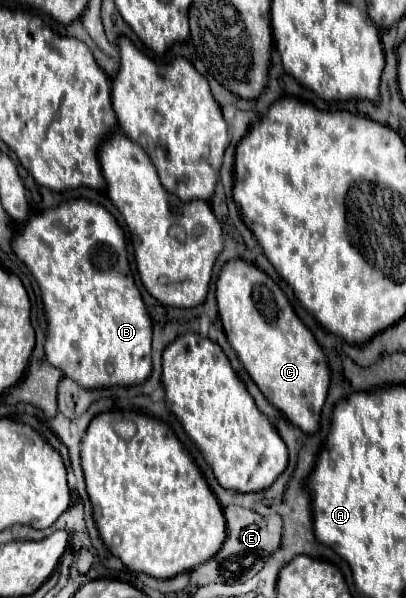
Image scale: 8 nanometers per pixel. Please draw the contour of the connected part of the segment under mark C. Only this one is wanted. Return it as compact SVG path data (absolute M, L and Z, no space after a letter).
M231 260L223 266L219 280L217 280L217 304L219 304L219 316L225 328L225 334L235 348L239 360L243 362L245 370L253 378L253 382L259 386L261 394L285 414L285 418L301 428L305 434L315 434L319 430L321 410L327 398L329 390L329 364L323 348L311 334L311 330L297 318L293 312L287 296L283 290L257 266L245 262L245 260Z

